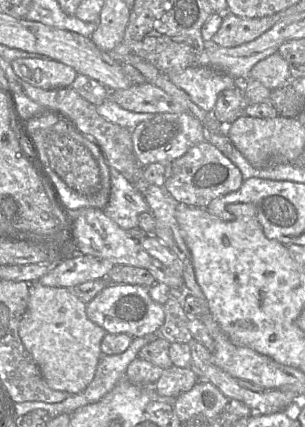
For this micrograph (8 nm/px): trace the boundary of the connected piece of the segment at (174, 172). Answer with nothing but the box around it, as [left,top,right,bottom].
[163,141,243,208]

